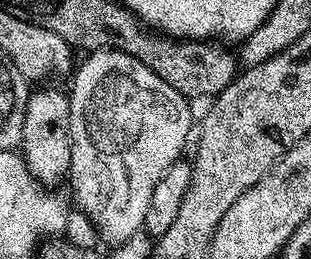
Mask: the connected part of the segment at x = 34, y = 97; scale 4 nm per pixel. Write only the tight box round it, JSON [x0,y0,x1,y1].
[19,89,70,187]

